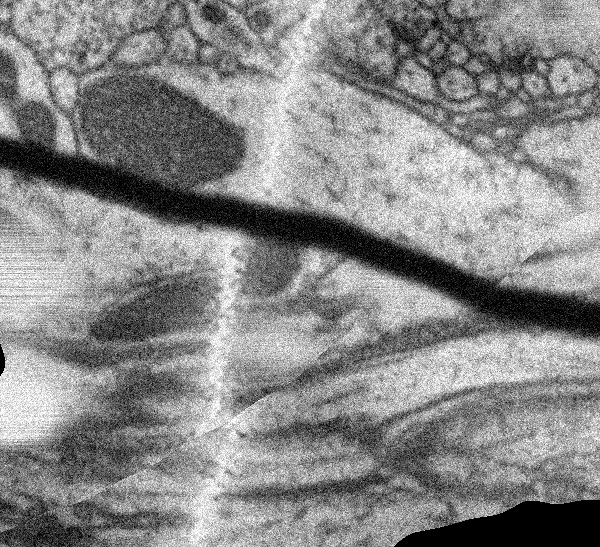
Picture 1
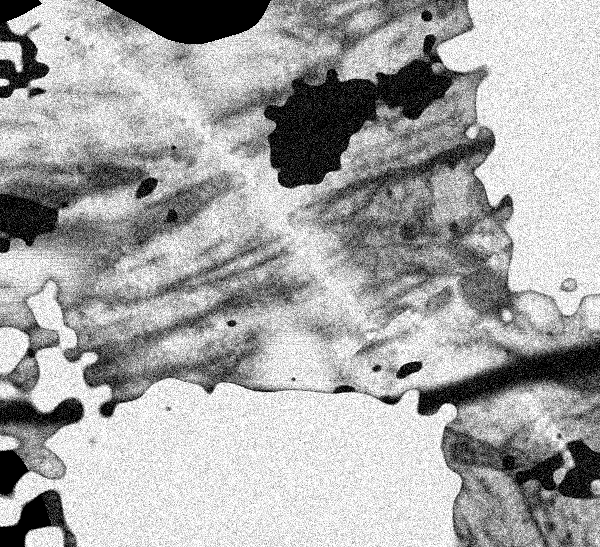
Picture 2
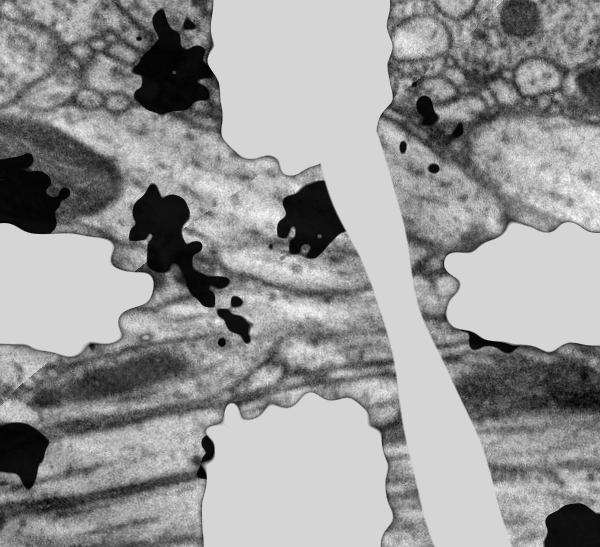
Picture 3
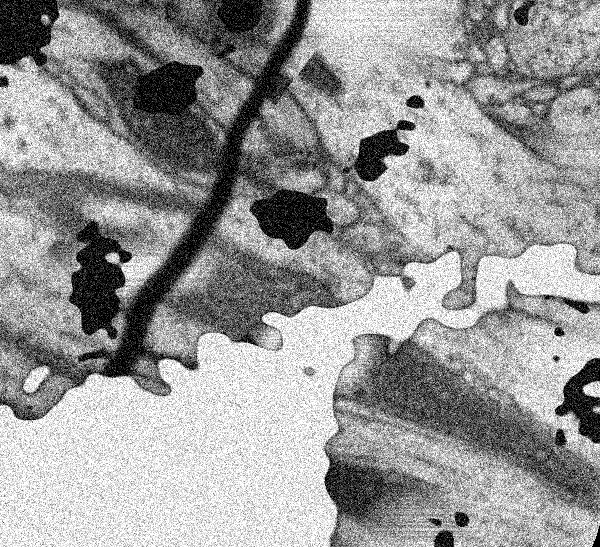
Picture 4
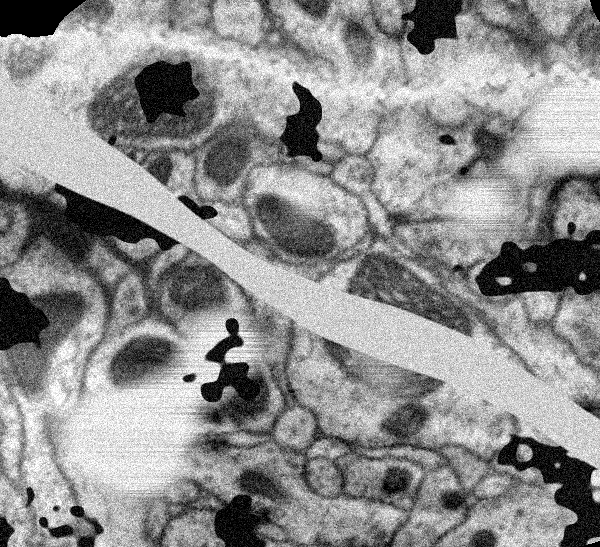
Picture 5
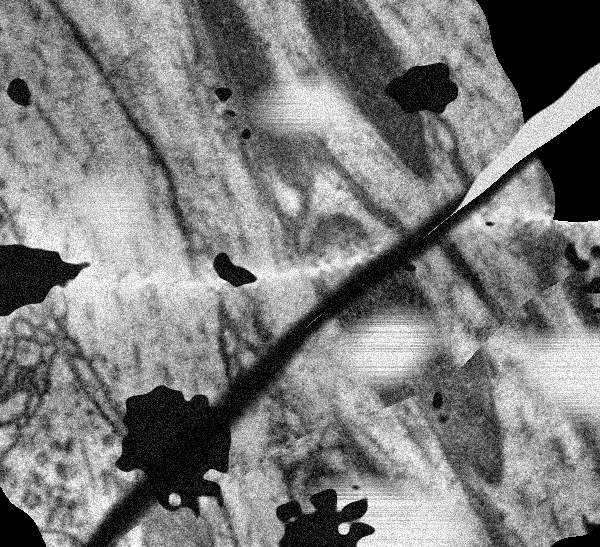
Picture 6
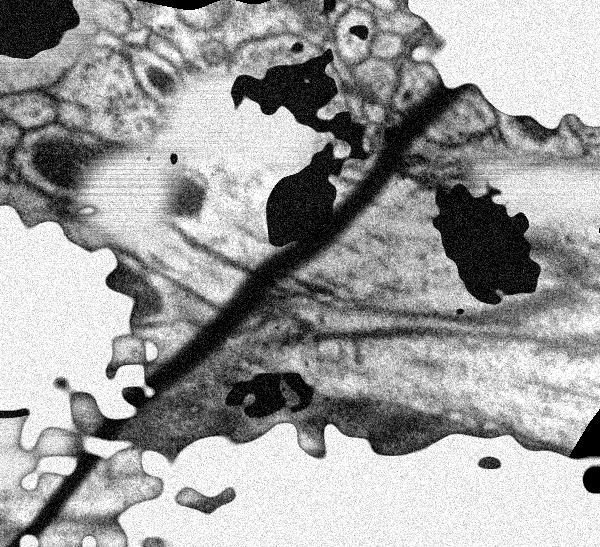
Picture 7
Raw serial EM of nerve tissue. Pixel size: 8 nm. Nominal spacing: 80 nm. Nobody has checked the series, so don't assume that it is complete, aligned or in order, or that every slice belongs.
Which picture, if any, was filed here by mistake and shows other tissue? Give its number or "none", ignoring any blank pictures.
5

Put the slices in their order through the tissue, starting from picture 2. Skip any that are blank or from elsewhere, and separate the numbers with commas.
2, 3, 1, 7, 4, 6

